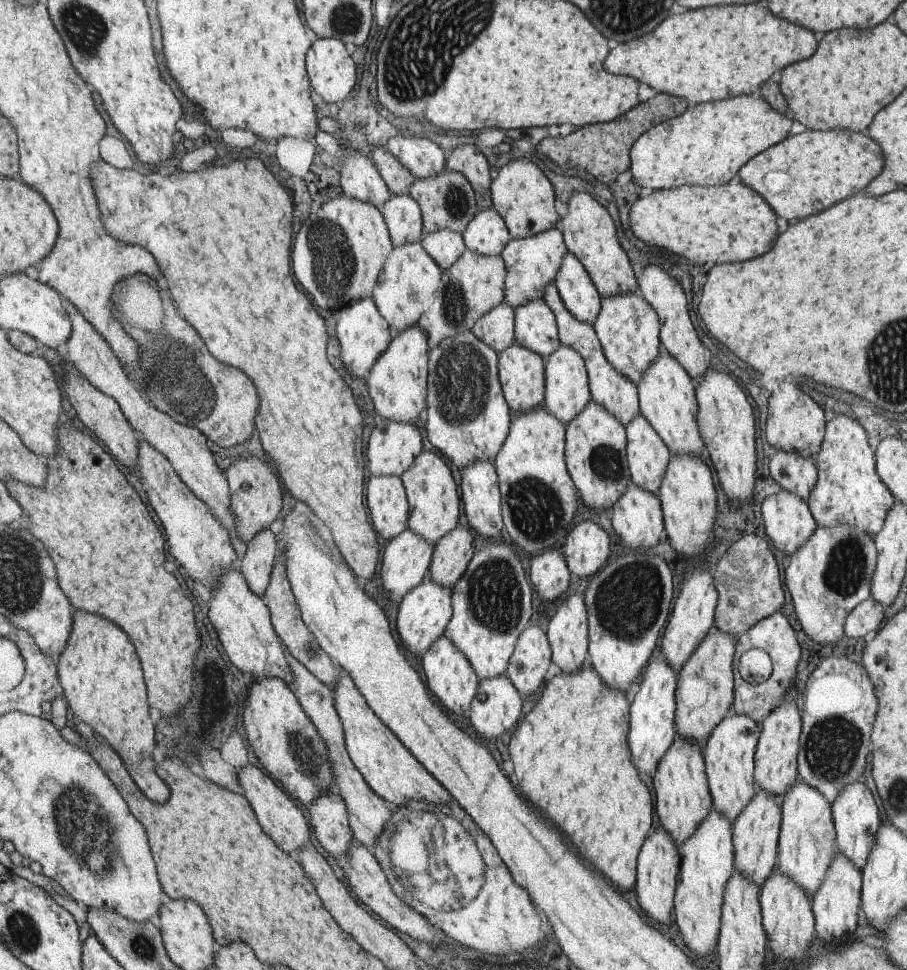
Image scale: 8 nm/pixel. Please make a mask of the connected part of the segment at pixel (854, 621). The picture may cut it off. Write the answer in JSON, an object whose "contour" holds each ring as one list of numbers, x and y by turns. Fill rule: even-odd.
{"contour":[[874,599,861,602,846,618,843,631,848,638,864,638,868,632,878,632,884,625,885,608]]}

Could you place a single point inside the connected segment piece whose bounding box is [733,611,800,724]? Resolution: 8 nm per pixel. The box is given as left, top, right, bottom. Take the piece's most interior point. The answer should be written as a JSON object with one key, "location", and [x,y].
{"location":[774,635]}

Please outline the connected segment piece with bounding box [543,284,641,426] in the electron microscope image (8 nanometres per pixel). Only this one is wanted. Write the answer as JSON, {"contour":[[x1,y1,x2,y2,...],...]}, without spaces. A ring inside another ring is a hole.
{"contour":[[554,284,547,286,547,291,543,296,546,304,550,306,552,312,558,320,559,340,564,346,572,347,579,352,587,365,587,375,590,377,591,400,602,405,612,416,615,416,620,423,626,426,631,423,636,416,641,414,639,407,639,391,636,384,618,372,605,356,598,333,592,325,586,324,572,312,568,310,563,303,561,296]]}

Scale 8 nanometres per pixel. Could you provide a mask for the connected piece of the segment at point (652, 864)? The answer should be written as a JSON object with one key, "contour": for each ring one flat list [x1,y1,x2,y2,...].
{"contour":[[658,826,657,831,653,832,652,836,648,836,639,854,639,872,635,888,637,901,640,908,647,912,652,920,662,925,671,924,672,898,675,898,674,890,678,884,678,872,682,870,676,845,674,838,662,826]]}

